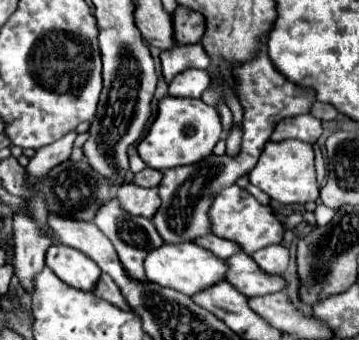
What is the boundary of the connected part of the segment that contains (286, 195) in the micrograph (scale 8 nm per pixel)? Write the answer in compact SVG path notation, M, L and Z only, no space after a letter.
M284 140L278 144L268 142L260 154L258 164L250 172L250 182L280 204L306 204L316 200L320 196L320 188L316 184L314 148L300 140Z

